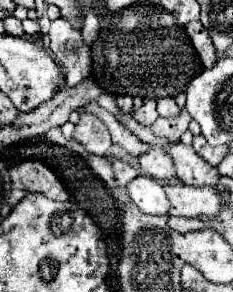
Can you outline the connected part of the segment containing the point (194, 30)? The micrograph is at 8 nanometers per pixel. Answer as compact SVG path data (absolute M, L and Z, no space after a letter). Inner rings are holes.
M191 21L185 25L185 31L187 35L191 37L191 43L195 47L195 51L199 53L199 59L203 63L203 67L213 67L215 59L217 59L217 53L215 53L215 47L211 43L211 37L209 33L203 29L201 21Z

